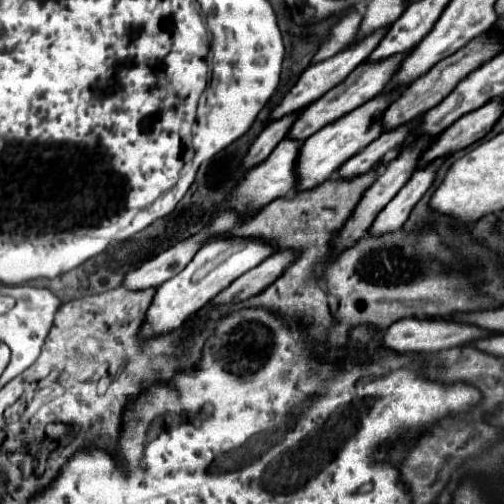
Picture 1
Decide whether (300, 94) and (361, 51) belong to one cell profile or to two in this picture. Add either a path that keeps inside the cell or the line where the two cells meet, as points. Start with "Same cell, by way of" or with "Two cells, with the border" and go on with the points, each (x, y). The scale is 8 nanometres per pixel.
Same cell, by way of (314, 92)

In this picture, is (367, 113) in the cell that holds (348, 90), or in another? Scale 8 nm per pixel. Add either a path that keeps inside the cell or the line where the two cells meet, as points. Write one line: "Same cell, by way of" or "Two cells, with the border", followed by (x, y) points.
Two cells, with the border (326, 126), (332, 124), (333, 121), (339, 120), (342, 116), (347, 116), (352, 110), (359, 108), (362, 104), (373, 100), (383, 91), (388, 90)

